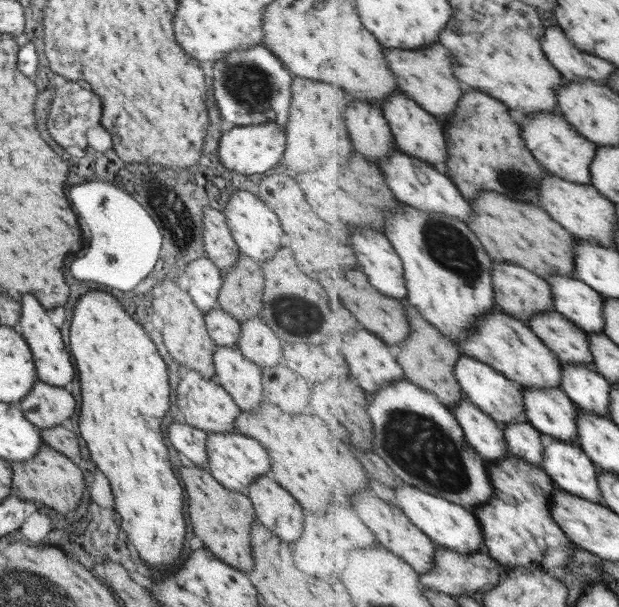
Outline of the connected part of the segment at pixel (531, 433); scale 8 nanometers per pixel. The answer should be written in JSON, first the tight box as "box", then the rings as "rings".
{"box":[503,421,545,468],"rings":[[[527,421],[505,424],[503,428],[511,452],[525,462],[543,468],[545,444],[542,432]]]}

